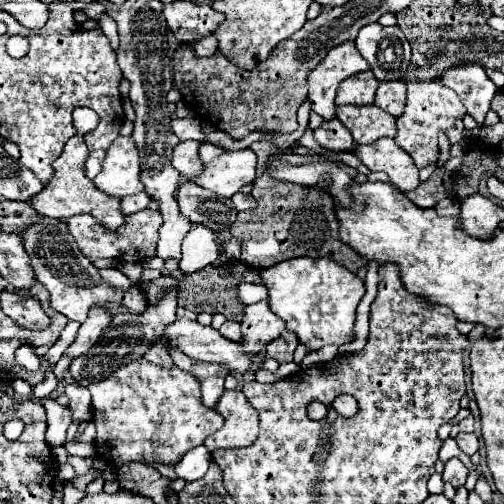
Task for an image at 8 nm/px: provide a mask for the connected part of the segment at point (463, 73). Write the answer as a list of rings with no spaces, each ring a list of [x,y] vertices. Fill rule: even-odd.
[[[462,64],[450,68],[442,74],[442,84],[452,88],[460,96],[468,114],[478,122],[478,126],[468,132],[468,138],[478,138],[484,126],[486,112],[490,110],[490,102],[498,88],[478,64]]]

